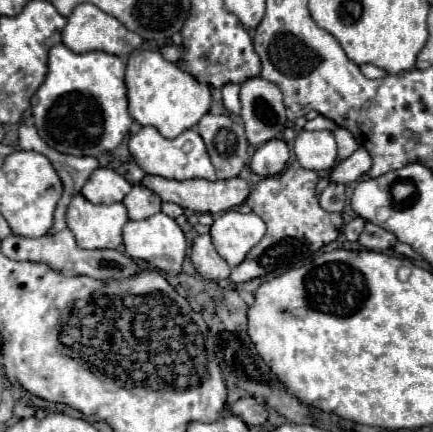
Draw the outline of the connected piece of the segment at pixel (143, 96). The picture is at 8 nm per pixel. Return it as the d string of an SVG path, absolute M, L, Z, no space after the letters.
M134 50L128 56L124 82L130 116L142 126L154 126L164 138L176 138L184 130L196 126L212 102L208 84L198 82L194 76L168 62L158 50Z

